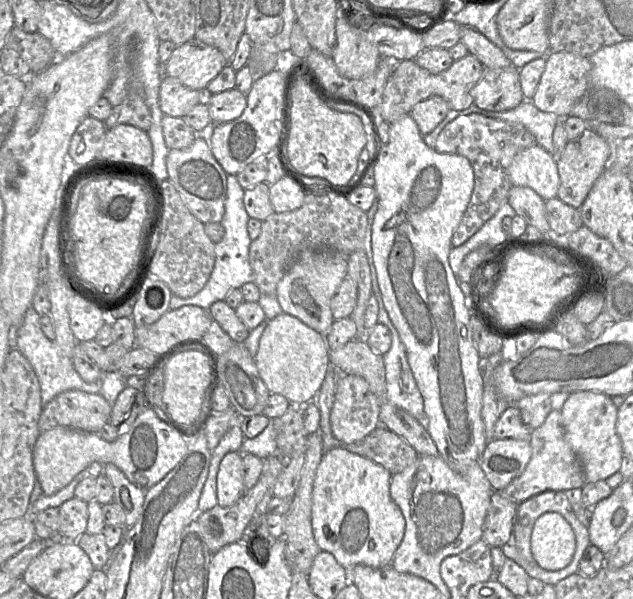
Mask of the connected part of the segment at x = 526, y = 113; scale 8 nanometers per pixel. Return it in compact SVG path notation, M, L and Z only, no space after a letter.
M525 100L519 106L507 111L487 111L477 107L474 103L464 110L449 110L445 119L429 134L423 136L429 148L435 147L435 142L441 131L457 117L471 113L481 114L485 117L501 120L507 123L523 125L535 138L536 144L554 156L553 132L556 125L562 121L554 113L545 113L537 109L531 100Z

